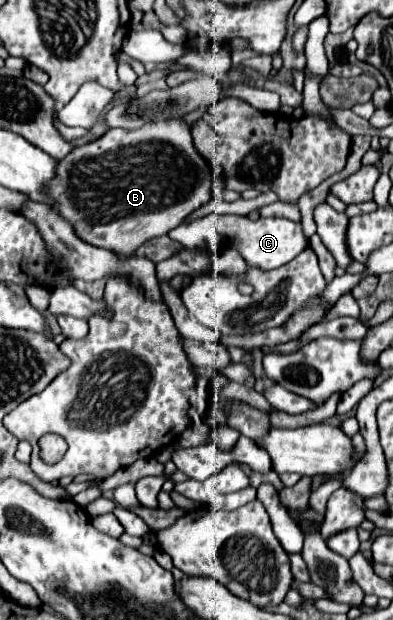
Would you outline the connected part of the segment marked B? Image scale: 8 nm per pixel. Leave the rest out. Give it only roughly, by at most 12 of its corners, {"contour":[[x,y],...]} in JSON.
{"contour":[[181,119],[109,129],[47,183],[131,257],[223,187]]}

